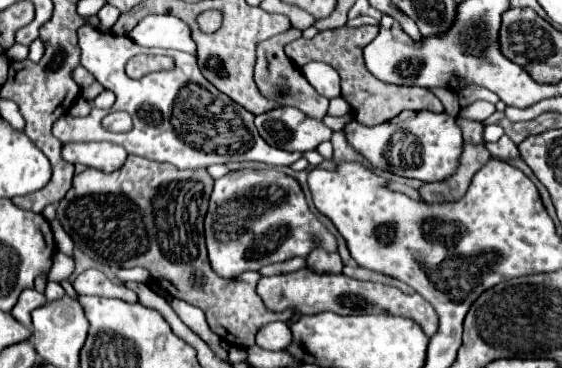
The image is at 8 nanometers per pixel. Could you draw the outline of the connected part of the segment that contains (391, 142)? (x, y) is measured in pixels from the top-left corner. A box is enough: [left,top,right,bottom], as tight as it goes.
[343,111,463,183]

